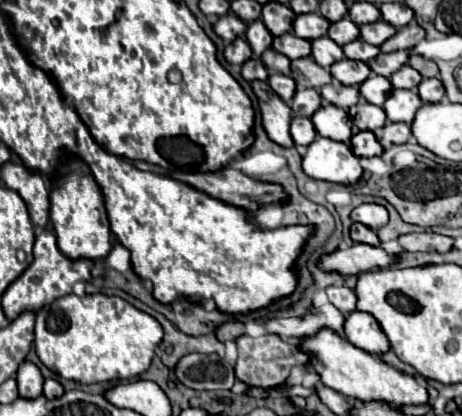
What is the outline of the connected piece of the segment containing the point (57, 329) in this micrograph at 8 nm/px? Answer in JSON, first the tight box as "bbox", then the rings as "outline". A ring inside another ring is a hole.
{"bbox":[36,293,162,385],"outline":[[[70,293],[36,313],[36,355],[52,373],[82,385],[130,381],[146,373],[160,341],[162,325],[120,297],[96,293],[88,303],[88,297]]]}

